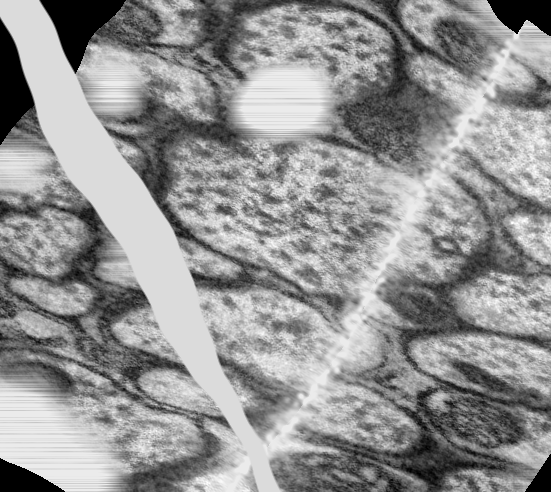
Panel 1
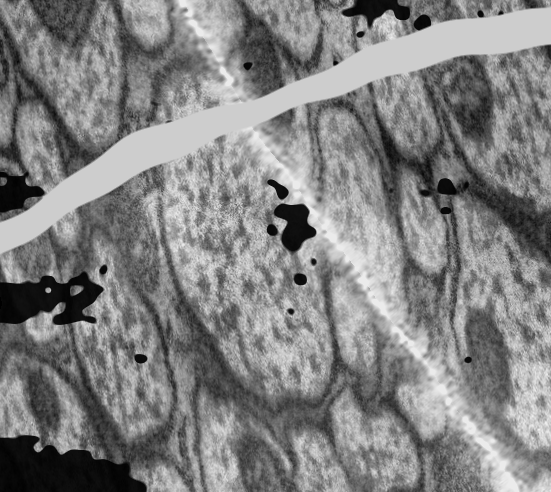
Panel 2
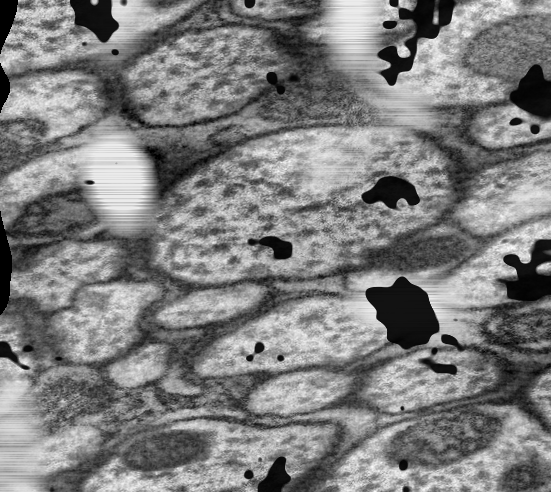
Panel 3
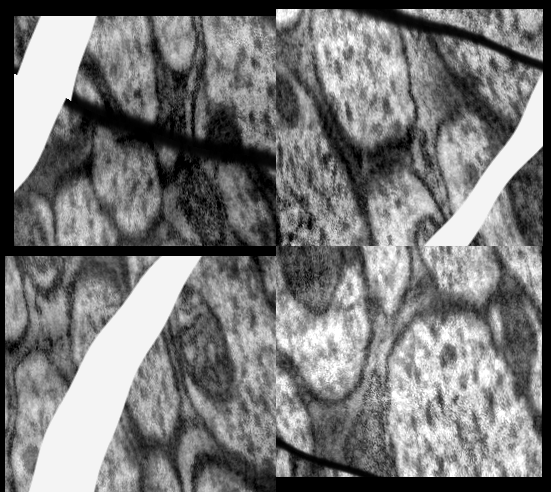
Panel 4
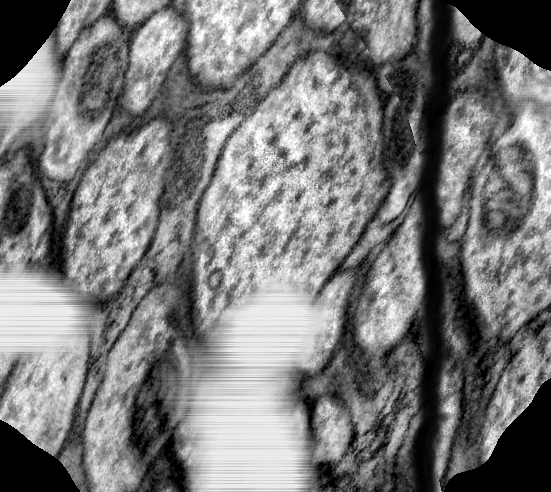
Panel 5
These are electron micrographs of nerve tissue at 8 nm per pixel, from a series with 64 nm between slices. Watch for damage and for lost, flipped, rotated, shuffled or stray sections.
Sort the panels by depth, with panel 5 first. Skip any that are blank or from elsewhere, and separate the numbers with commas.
5, 2, 3, 4, 1

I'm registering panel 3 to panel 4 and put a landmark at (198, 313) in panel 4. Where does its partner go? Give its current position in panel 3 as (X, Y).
(471, 438)

